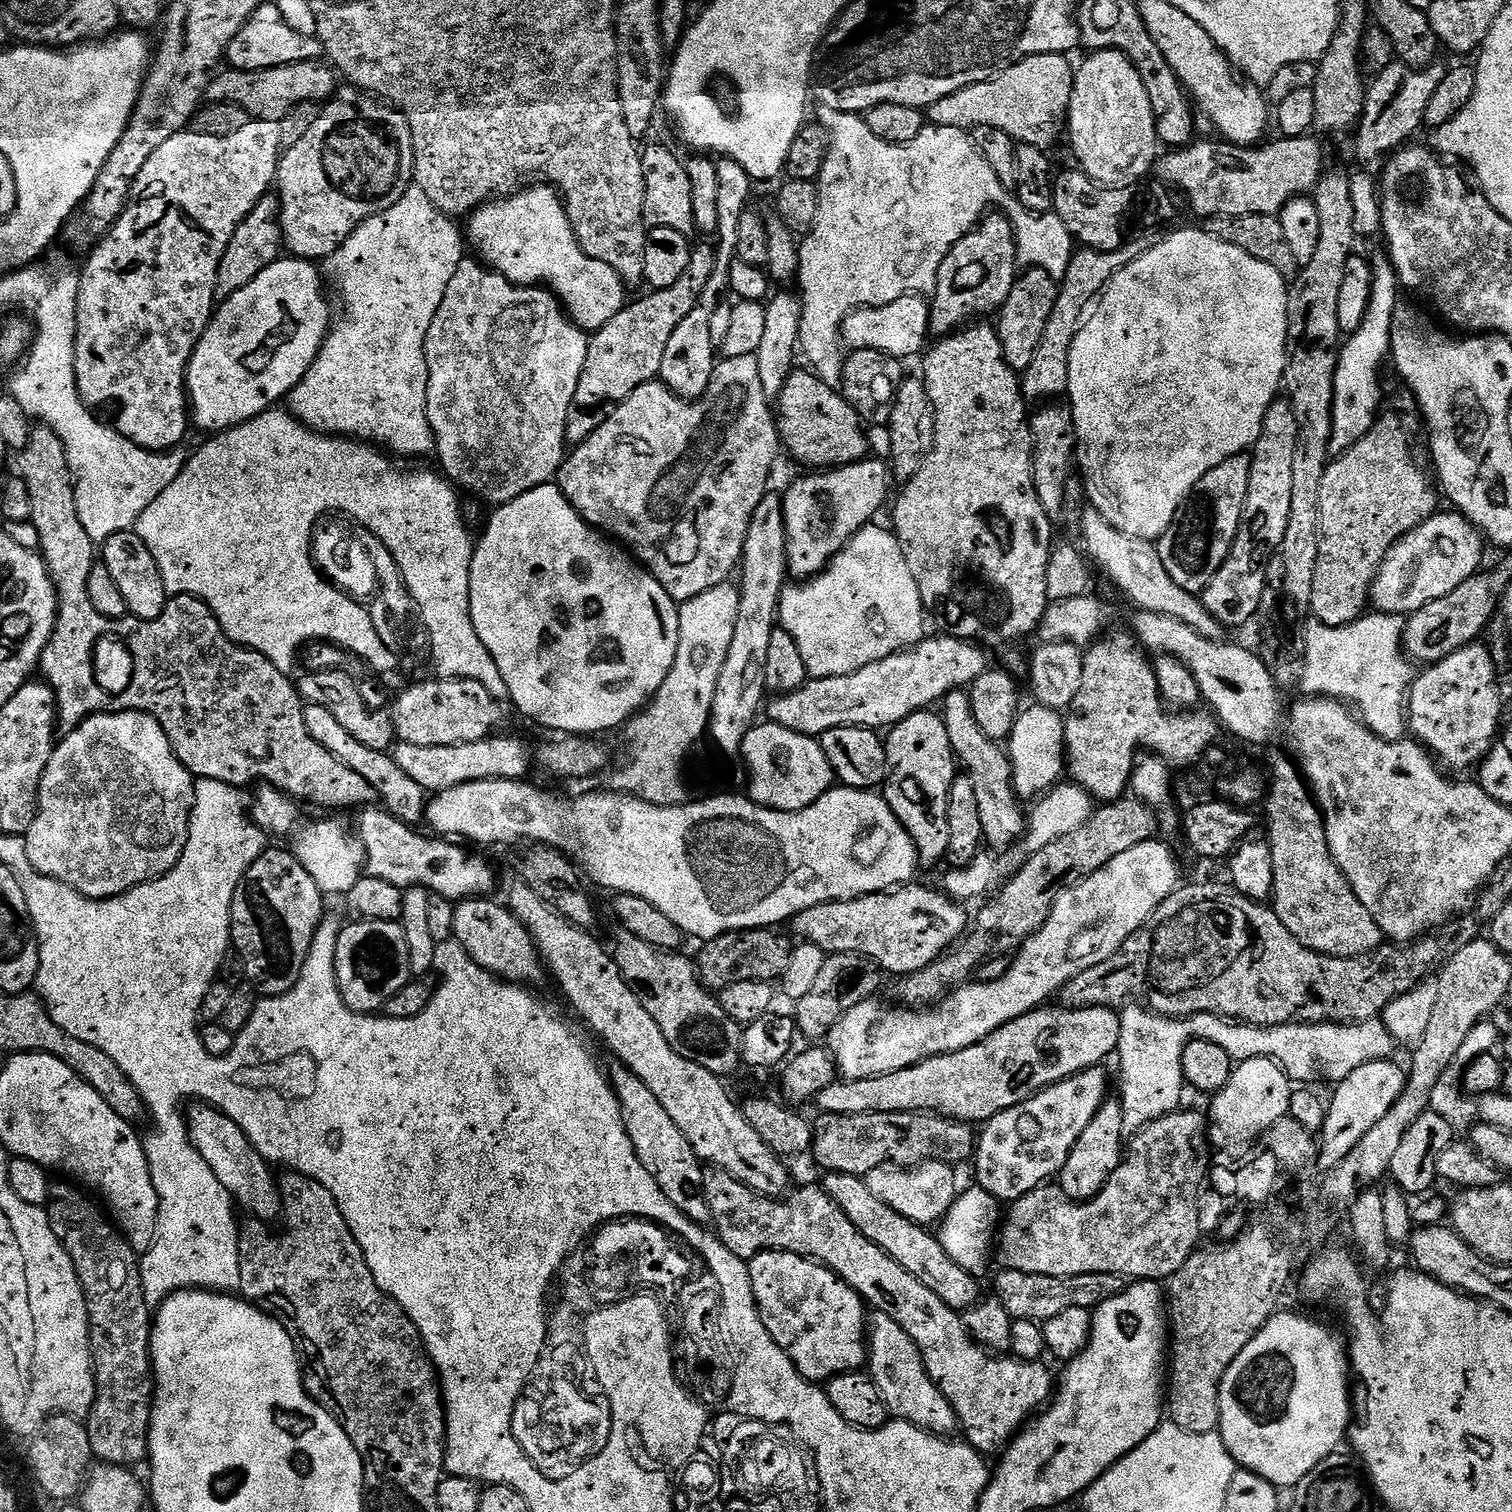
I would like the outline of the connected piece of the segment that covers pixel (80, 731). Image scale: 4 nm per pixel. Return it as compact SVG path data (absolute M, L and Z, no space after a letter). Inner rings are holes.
M101 710L95 714L85 715L83 722L53 747L52 757L46 766L46 774L42 774L34 826L30 826L27 836L24 837L28 861L32 863L36 872L54 878L92 900L109 900L112 896L120 896L123 892L129 892L140 884L159 880L178 862L188 841L192 807L196 801L196 780L188 767L177 758L176 751L170 746L170 738L166 738L162 726L153 718L151 711L144 711L107 712L107 710Z

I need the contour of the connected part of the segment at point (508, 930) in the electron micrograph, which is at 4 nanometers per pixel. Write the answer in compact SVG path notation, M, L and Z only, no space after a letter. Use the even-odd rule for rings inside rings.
M473 898L456 904L454 938L479 968L501 980L521 986L536 986L532 984L546 976L545 964L534 938L528 933L528 927L507 906L495 904L492 898Z

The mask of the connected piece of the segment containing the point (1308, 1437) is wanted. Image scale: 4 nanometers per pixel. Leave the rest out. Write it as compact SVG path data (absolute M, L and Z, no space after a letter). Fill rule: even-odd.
M1277 1311L1266 1322L1266 1326L1262 1326L1262 1330L1256 1337L1246 1346L1246 1350L1242 1350L1242 1354L1238 1354L1238 1358L1234 1358L1234 1362L1230 1362L1230 1370L1226 1370L1226 1374L1222 1378L1222 1386L1220 1387L1220 1426L1219 1434L1222 1442L1226 1446L1229 1457L1234 1461L1237 1460L1239 1467L1246 1472L1253 1472L1262 1478L1266 1478L1266 1482L1275 1484L1277 1489L1288 1490L1295 1489L1297 1484L1302 1482L1302 1478L1306 1478L1306 1474L1310 1474L1310 1470L1314 1470L1314 1466L1318 1466L1318 1462L1322 1462L1327 1456L1333 1455L1337 1451L1336 1448L1340 1443L1345 1443L1346 1437L1350 1432L1350 1421L1354 1416L1354 1404L1350 1399L1350 1361L1348 1359L1348 1349L1345 1341L1336 1332L1331 1332L1324 1324L1319 1324L1316 1320L1311 1320L1308 1316L1299 1316L1296 1312Z

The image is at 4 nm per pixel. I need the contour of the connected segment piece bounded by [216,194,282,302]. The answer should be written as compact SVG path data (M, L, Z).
M269 194L261 198L258 206L250 210L250 214L234 230L234 238L226 246L226 254L222 254L222 262L218 266L216 279L216 300L223 302L242 290L242 286L250 286L262 270L266 270L275 260L282 256L282 237L280 234L280 198Z

